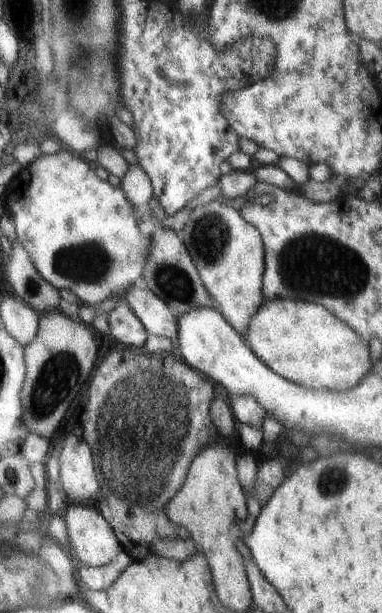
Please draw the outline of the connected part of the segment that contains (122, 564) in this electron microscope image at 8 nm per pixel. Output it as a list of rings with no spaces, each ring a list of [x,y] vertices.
[[[123,552],[119,559],[113,560],[112,563],[106,564],[105,567],[83,565],[79,570],[79,574],[90,589],[103,592],[109,590],[117,583],[121,575],[135,561],[131,554]]]

